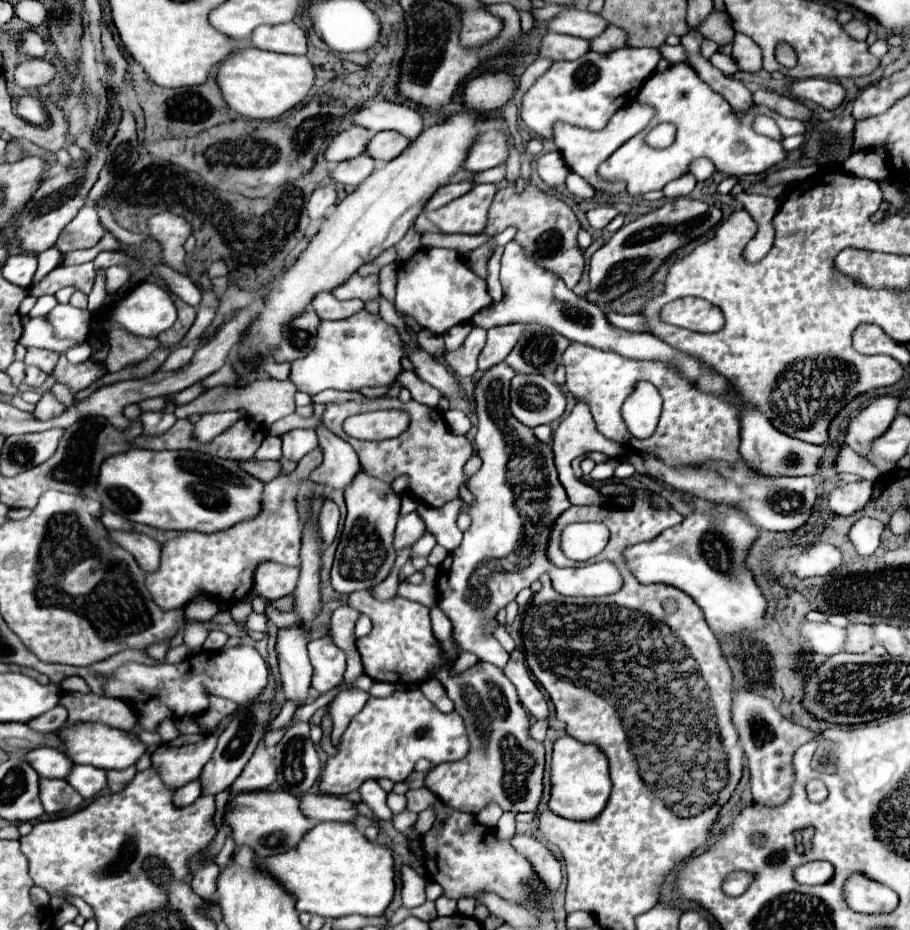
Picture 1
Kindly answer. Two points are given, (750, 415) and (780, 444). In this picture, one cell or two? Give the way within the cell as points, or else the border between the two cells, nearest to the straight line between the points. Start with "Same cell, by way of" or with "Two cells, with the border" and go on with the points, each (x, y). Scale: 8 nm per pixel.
Same cell, by way of (763, 430)

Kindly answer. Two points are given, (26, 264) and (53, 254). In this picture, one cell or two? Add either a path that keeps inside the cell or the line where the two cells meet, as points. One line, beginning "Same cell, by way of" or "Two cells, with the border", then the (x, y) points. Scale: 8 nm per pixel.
Two cells, with the border (33, 285), (32, 280), (38, 266), (37, 254)

